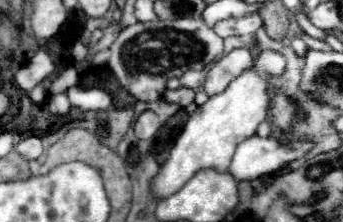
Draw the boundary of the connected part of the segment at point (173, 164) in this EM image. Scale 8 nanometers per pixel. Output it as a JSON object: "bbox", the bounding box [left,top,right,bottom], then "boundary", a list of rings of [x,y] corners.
{"bbox":[153,49,287,199],"boundary":[[[261,49],[253,65],[245,69],[237,79],[233,79],[221,95],[209,97],[207,103],[197,107],[197,111],[185,123],[183,133],[175,141],[169,159],[161,165],[159,175],[153,179],[153,193],[159,199],[165,199],[167,195],[177,193],[177,189],[181,189],[181,185],[185,185],[185,181],[189,181],[189,177],[193,177],[193,173],[201,169],[207,169],[207,167],[213,167],[217,171],[229,169],[235,147],[243,139],[255,135],[259,123],[265,121],[269,101],[271,101],[269,85],[273,79],[283,75],[285,65],[287,65],[287,59],[279,51]]]}

